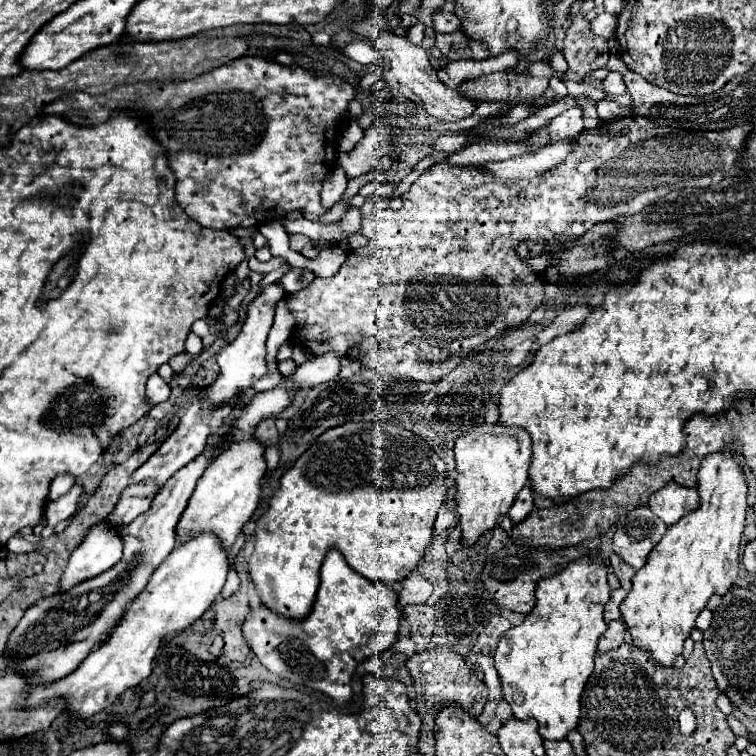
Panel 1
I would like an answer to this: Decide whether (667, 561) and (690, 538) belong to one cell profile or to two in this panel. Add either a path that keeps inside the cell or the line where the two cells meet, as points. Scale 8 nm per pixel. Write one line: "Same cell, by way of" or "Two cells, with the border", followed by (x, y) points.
Same cell, by way of (672, 560)

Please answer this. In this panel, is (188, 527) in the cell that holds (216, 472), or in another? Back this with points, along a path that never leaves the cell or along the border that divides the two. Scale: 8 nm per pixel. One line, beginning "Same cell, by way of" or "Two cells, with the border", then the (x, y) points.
Same cell, by way of (209, 502)

